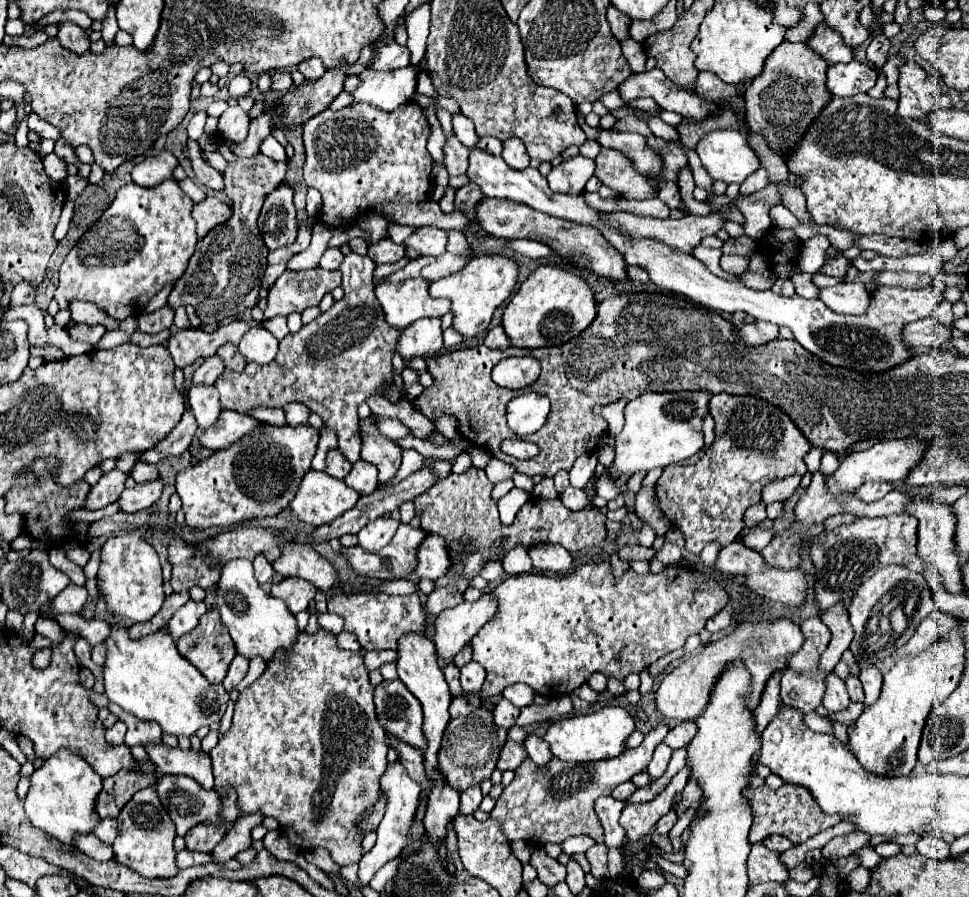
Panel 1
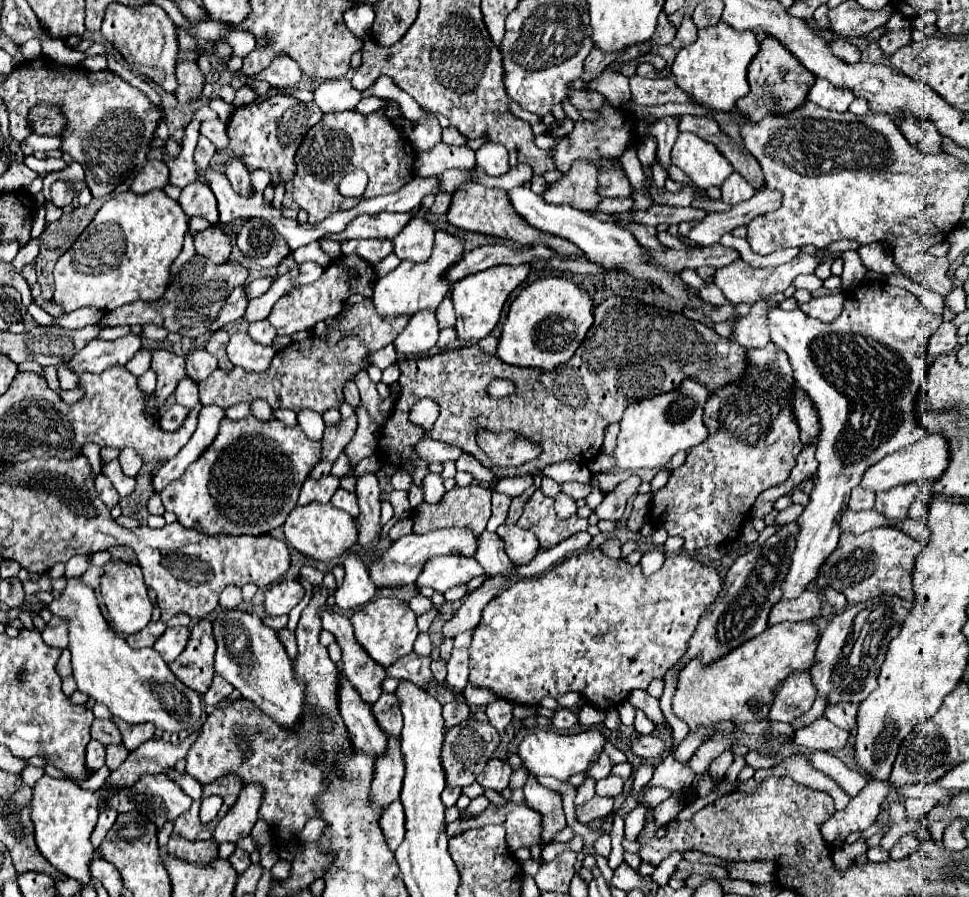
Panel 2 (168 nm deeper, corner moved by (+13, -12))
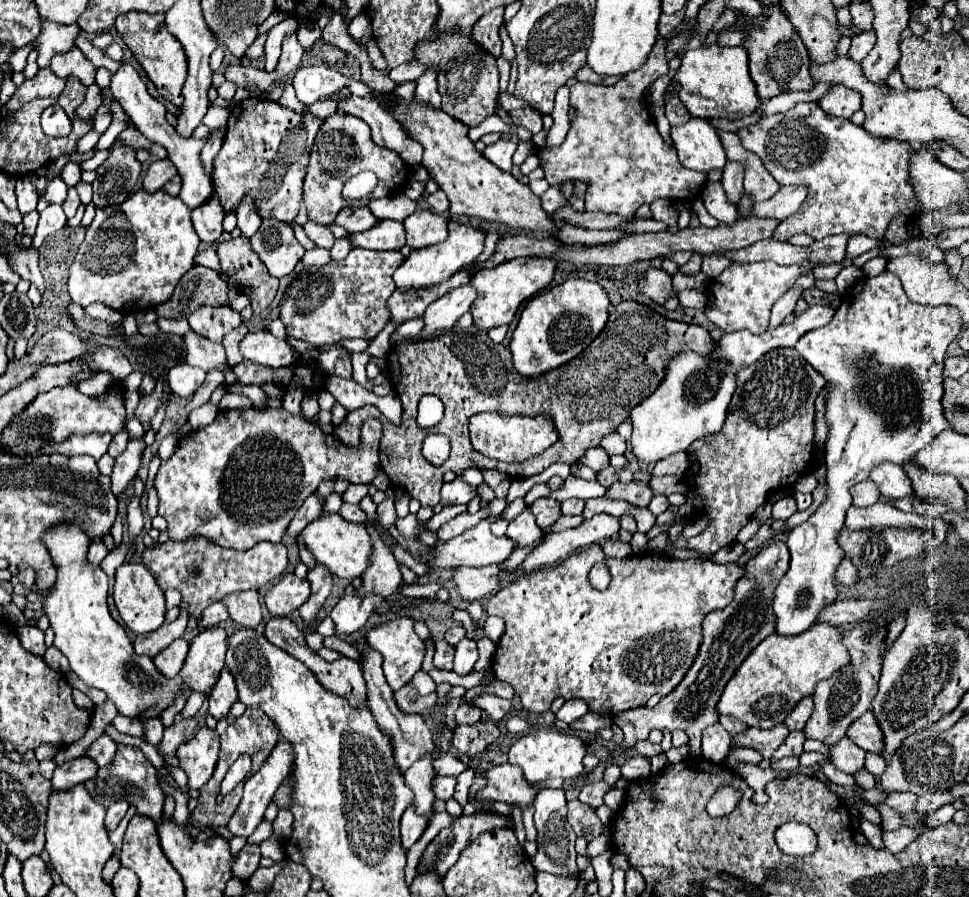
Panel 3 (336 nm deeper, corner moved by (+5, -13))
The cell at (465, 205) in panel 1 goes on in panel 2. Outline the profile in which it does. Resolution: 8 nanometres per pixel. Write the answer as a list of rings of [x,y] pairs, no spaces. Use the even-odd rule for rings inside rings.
[[[439,193],[439,195],[435,195],[435,203],[431,205],[429,211],[435,215],[445,215],[449,209],[449,201],[451,201],[449,193]]]

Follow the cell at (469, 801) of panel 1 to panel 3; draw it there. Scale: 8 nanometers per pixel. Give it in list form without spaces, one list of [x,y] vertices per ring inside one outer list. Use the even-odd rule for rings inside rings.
[[[437,776],[433,782],[433,790],[435,790],[437,798],[441,798],[441,800],[453,798],[455,786],[457,786],[457,778],[453,778],[453,776]]]

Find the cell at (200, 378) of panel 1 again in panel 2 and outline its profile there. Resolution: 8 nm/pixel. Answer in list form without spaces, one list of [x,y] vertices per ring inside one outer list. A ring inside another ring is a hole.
[[[191,349],[185,353],[185,367],[187,375],[199,383],[217,369],[217,359],[211,353],[207,353],[207,349]]]

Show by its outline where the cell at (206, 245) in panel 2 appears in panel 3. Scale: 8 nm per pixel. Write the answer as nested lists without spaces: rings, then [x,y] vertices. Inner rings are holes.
[[[231,238],[227,242],[219,242],[215,248],[223,276],[231,282],[241,282],[241,292],[251,296],[251,308],[255,314],[267,310],[273,302],[279,280],[273,278],[261,258],[251,250],[249,240]]]

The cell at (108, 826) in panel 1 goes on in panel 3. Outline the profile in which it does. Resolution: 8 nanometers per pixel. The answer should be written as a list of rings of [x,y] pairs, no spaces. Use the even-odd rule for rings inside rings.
[[[115,802],[113,806],[107,808],[107,816],[105,816],[105,828],[107,828],[107,832],[113,832],[119,826],[119,822],[123,820],[123,816],[127,814],[127,808],[129,808],[127,802]]]

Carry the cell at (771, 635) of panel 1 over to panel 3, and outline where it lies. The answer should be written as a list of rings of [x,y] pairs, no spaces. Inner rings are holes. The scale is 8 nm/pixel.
[[[813,624],[805,634],[793,638],[771,634],[743,660],[737,674],[727,682],[717,702],[717,714],[733,716],[745,726],[771,728],[781,724],[803,696],[811,696],[819,680],[829,678],[845,664],[849,664],[849,652],[841,644],[839,628],[831,624]]]

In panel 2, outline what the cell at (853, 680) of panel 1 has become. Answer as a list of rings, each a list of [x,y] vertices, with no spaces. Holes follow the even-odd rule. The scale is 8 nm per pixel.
[[[837,703],[837,705],[831,705],[825,709],[825,717],[837,725],[839,729],[845,729],[845,731],[851,731],[855,727],[855,721],[857,721],[857,705],[853,703]]]

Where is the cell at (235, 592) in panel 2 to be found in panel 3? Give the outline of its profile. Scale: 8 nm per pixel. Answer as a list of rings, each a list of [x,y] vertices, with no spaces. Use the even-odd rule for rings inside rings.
[[[215,602],[213,606],[209,606],[209,608],[205,610],[205,614],[203,614],[199,626],[203,626],[203,628],[207,628],[207,626],[215,626],[215,624],[227,620],[227,618],[229,618],[227,606],[225,606],[223,602]]]

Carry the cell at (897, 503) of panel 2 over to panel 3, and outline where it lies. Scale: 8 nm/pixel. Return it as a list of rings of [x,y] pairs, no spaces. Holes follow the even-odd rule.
[[[881,464],[871,472],[871,480],[879,486],[881,494],[887,500],[903,500],[907,496],[913,496],[913,484],[909,482],[909,476],[905,474],[905,470],[899,464]]]

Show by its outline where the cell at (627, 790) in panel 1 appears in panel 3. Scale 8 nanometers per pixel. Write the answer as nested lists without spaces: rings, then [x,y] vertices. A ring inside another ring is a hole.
[[[571,800],[567,804],[569,808],[569,814],[567,814],[567,820],[571,824],[571,828],[575,830],[577,836],[583,836],[587,842],[597,838],[601,832],[603,832],[603,824],[601,820],[597,818],[595,814],[595,808],[591,806],[585,806],[583,802],[579,800]]]

